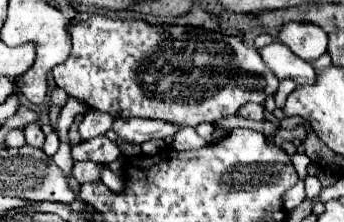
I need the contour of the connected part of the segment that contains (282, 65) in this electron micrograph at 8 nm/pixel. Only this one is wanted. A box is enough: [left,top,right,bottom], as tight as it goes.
[257,41,315,85]

